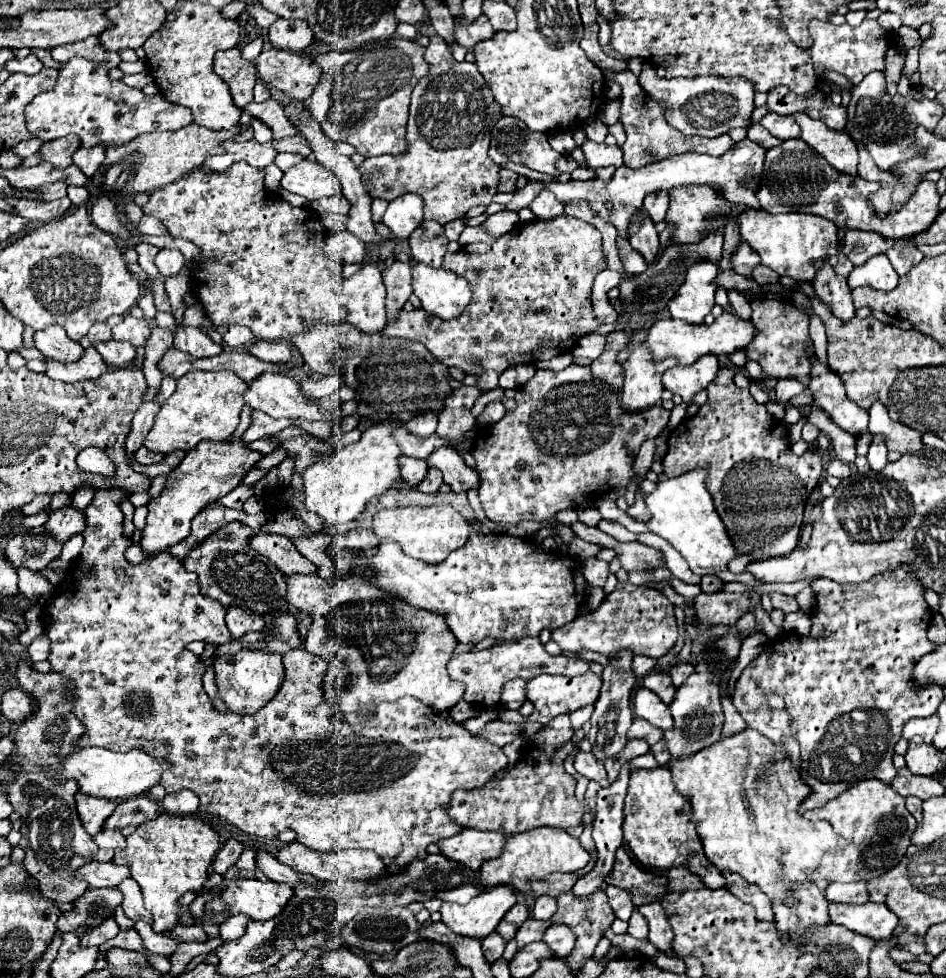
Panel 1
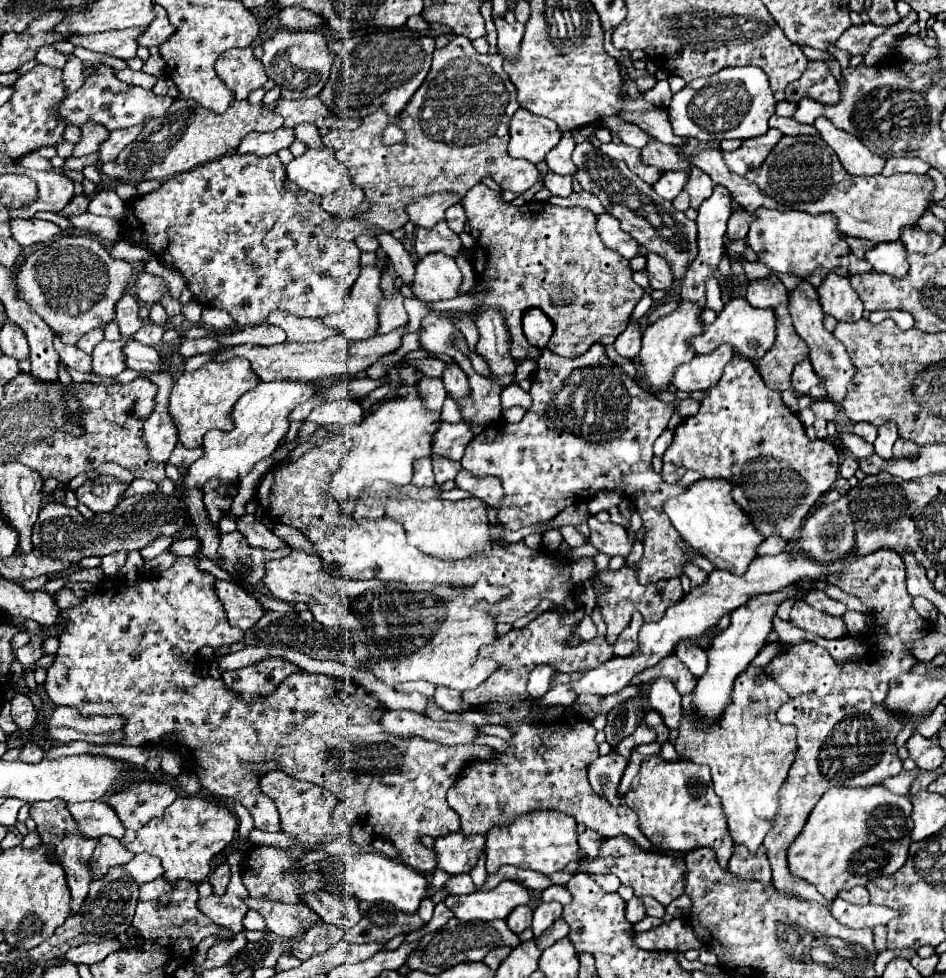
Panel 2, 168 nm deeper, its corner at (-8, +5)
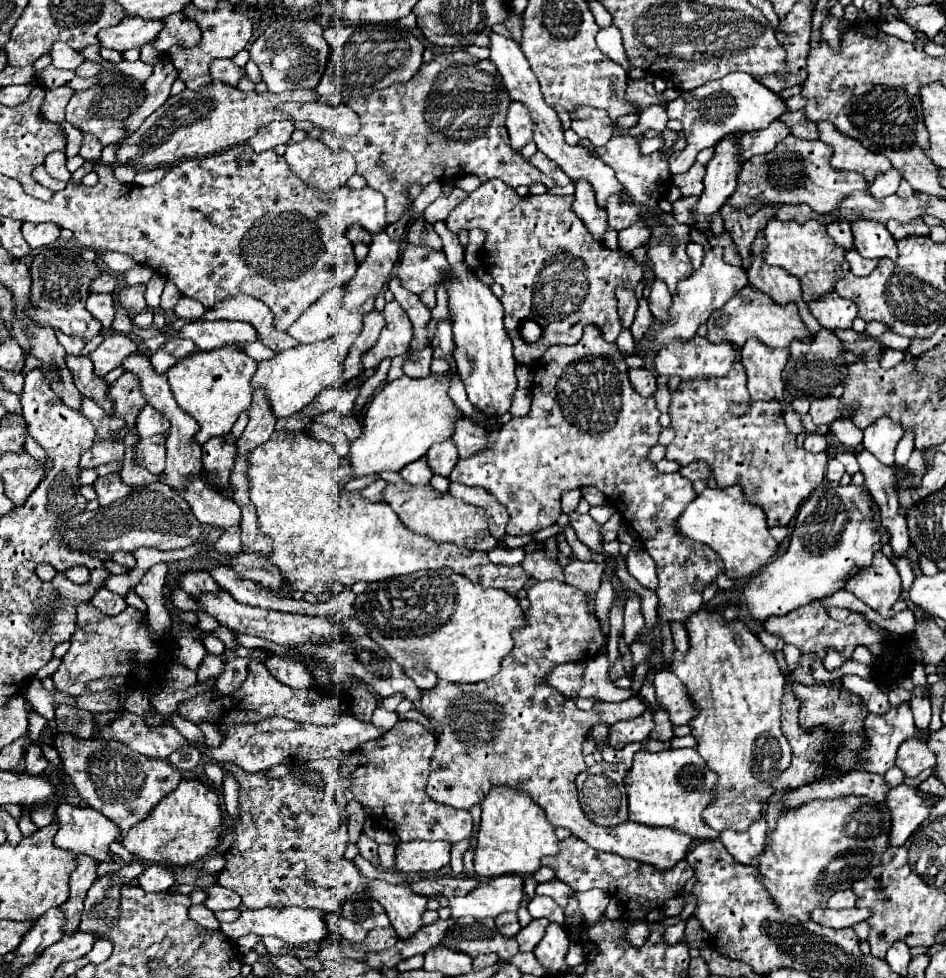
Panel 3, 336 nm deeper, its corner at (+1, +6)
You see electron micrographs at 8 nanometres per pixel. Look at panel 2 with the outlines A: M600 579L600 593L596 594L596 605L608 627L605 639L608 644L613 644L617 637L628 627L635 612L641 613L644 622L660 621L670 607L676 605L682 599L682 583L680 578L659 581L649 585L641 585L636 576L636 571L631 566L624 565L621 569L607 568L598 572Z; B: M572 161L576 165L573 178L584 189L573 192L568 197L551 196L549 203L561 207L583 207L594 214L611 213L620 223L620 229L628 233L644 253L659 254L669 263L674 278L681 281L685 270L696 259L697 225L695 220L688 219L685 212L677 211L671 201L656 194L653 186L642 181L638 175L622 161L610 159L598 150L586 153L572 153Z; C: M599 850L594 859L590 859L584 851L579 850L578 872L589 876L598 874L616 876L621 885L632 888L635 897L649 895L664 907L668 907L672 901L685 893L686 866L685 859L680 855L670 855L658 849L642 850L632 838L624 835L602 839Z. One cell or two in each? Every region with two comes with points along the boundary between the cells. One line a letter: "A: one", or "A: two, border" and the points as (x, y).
A: one
B: two, border (584, 190), (590, 192), (606, 211)
C: one

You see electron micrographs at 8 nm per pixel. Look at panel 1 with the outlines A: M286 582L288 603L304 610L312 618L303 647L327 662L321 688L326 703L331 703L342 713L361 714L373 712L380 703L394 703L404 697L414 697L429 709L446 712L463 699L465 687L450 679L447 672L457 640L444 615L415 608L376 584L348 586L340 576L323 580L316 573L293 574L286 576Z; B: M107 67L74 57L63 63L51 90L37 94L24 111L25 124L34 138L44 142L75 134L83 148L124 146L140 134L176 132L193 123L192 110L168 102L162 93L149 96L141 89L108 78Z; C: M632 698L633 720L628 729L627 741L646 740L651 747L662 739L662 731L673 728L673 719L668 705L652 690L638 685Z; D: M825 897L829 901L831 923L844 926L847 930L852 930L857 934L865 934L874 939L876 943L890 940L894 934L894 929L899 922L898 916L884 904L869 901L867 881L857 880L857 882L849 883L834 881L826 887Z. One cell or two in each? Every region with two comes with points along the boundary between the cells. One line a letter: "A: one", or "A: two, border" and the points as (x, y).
A: one
B: one
C: two, border (634, 716), (640, 717), (662, 730)
D: two, border (869, 901), (858, 904), (844, 902), (829, 903)

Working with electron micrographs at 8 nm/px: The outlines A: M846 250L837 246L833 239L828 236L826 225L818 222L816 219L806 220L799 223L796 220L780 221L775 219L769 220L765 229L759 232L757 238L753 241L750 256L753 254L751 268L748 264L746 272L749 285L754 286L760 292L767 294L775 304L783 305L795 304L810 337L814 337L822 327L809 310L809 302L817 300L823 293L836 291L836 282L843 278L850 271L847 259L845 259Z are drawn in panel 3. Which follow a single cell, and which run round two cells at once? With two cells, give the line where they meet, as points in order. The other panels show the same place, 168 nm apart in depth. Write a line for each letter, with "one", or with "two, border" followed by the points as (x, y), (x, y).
A: two, border (762, 232), (765, 243), (763, 259), (792, 275), (800, 284), (801, 296), (807, 303)

